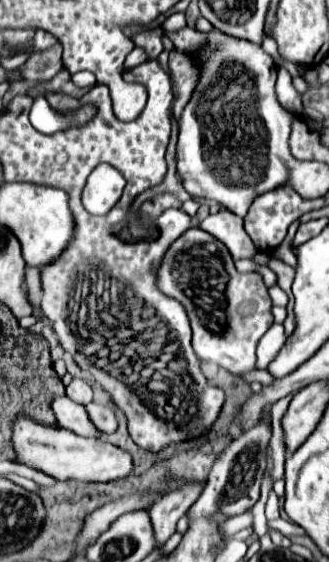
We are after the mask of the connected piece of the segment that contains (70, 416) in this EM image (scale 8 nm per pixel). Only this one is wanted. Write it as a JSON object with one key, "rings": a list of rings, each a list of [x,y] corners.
{"rings":[[[59,395],[51,399],[51,409],[57,419],[57,425],[63,429],[69,429],[83,437],[105,437],[93,429],[93,423],[89,423],[89,415],[85,413],[85,407],[71,401],[67,395]]]}

